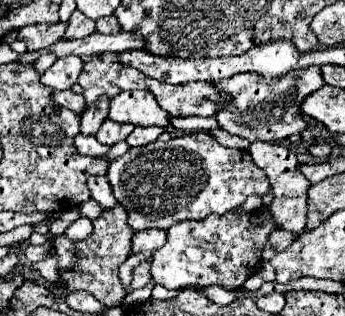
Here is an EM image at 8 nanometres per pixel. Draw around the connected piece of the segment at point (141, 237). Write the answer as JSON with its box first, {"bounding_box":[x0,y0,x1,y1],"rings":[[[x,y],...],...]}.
{"bounding_box":[132,229,166,253],"rings":[[[146,229],[138,231],[132,239],[132,253],[142,253],[142,251],[156,251],[166,243],[166,231],[162,229]]]}

